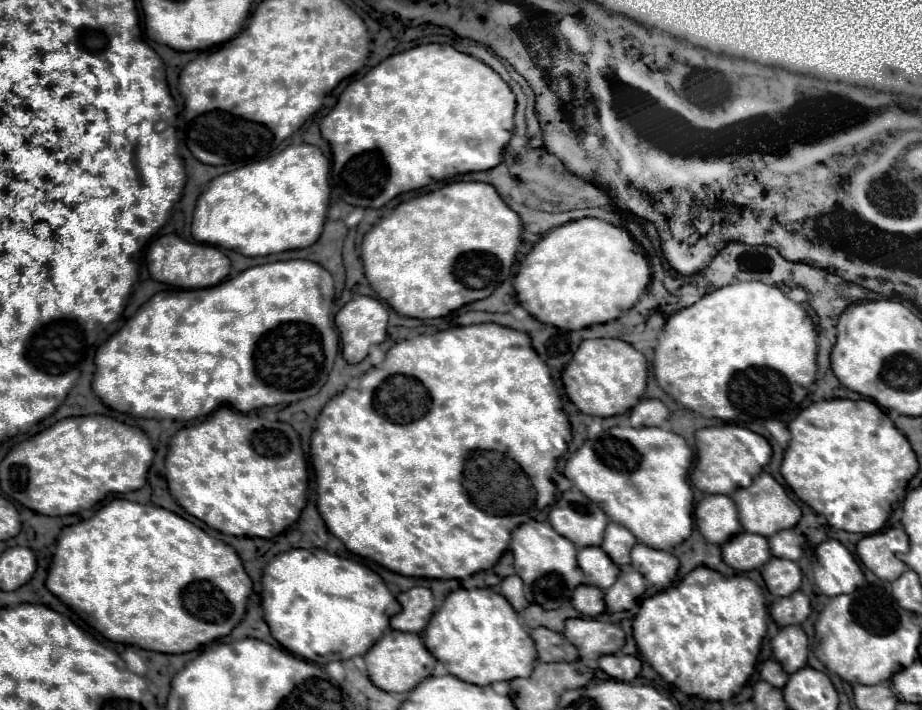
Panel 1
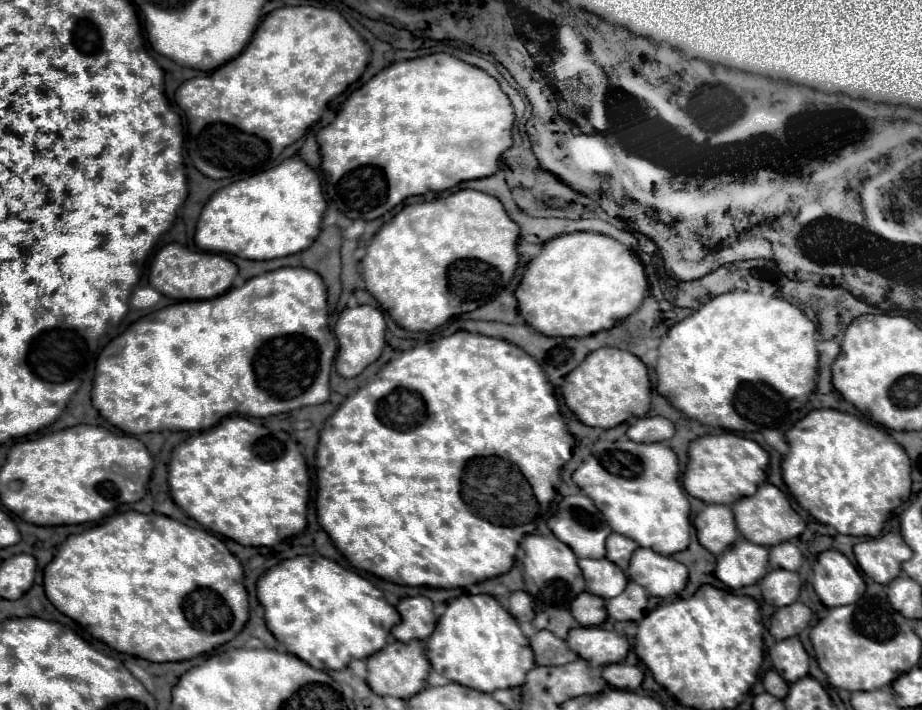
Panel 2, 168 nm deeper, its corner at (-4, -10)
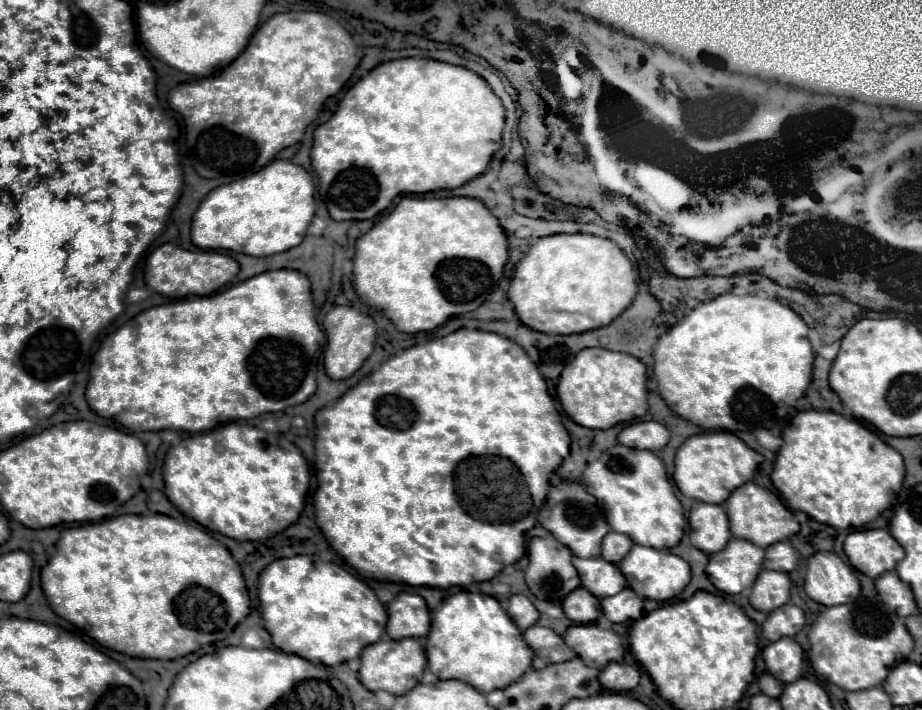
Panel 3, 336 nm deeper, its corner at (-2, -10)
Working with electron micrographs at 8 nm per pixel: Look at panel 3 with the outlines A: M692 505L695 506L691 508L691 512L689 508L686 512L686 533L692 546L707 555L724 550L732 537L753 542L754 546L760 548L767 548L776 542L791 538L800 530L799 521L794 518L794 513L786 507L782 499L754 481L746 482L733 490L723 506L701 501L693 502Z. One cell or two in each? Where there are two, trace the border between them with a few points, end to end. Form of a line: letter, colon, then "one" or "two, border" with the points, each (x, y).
A: two, border (723, 506), (728, 520), (729, 532), (732, 536)

